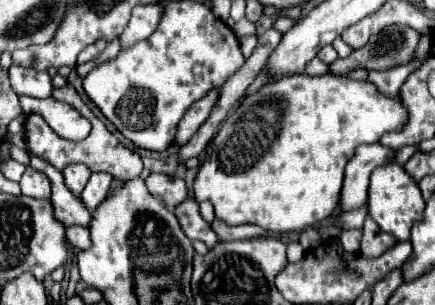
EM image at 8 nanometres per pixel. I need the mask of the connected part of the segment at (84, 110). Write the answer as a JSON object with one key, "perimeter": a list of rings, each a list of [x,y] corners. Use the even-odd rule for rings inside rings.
{"perimeter":[[[67,84],[63,88],[54,88],[53,96],[61,102],[67,102],[71,104],[75,110],[79,110],[91,124],[93,124],[93,130],[91,134],[81,140],[81,142],[69,142],[69,140],[63,140],[63,138],[57,138],[57,134],[53,134],[53,130],[49,130],[49,126],[45,126],[45,120],[39,116],[39,114],[29,114],[25,118],[25,140],[27,140],[27,148],[29,148],[29,154],[37,156],[37,158],[43,158],[47,160],[49,164],[53,164],[57,170],[63,170],[65,166],[69,164],[85,164],[91,172],[107,172],[111,174],[113,178],[117,180],[131,180],[131,178],[137,178],[143,170],[143,162],[141,162],[141,156],[133,150],[129,150],[127,146],[123,146],[109,130],[107,126],[89,110],[89,106],[81,100],[81,96],[75,92],[74,88]]]}

